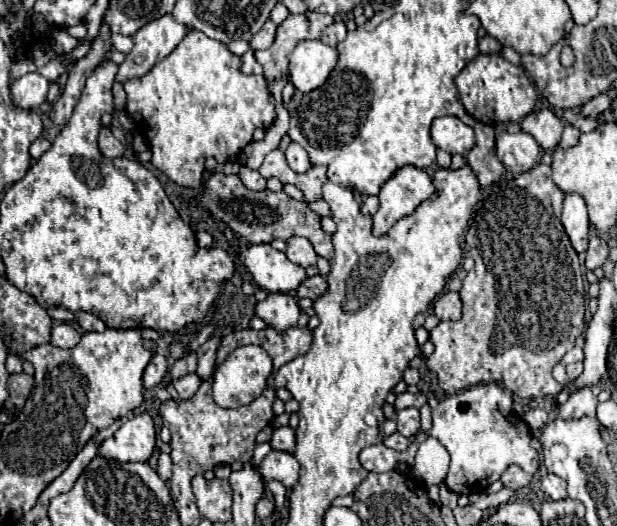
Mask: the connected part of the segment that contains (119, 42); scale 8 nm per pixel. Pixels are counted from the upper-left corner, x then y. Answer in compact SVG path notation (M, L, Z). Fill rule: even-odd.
M112 34L110 36L110 50L112 52L130 52L132 50L134 40L130 36L122 36L122 34Z

